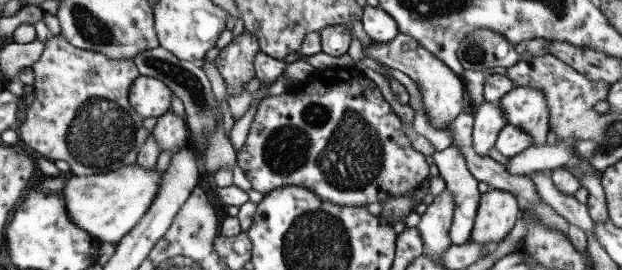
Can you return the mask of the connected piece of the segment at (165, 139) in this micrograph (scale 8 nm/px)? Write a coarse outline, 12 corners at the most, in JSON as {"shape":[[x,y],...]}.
{"shape":[[171,110],[157,117],[150,132],[160,152],[188,143],[184,119]]}

